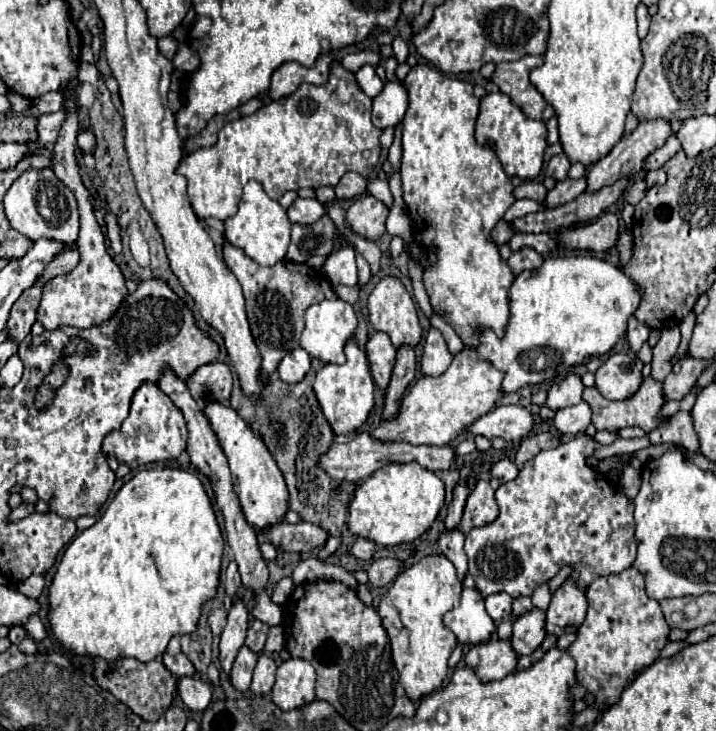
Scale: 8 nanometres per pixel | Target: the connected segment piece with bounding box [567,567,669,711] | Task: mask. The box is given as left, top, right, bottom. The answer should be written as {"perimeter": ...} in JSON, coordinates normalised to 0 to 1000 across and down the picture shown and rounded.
{"perimeter":[[[887,776],[834,789],[820,806],[820,822],[820,844],[792,891],[806,907],[806,932],[831,951],[842,973],[862,962],[867,945],[890,918],[906,912],[920,899],[920,891],[932,882],[934,855],[923,841],[920,825],[906,819],[898,787]]]}

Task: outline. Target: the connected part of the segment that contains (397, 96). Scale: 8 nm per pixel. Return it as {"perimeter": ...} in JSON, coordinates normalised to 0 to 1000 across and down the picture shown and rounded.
{"perimeter":[[[541,111],[535,124],[521,135],[521,171],[529,176],[541,176],[541,174],[554,174],[571,146],[571,127],[566,122],[566,116],[560,111]]]}

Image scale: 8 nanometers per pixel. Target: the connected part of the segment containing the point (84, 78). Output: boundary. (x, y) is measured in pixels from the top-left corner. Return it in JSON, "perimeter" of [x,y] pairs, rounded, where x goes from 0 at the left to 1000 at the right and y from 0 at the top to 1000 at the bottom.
{"perimeter":[[[113,85],[109,93],[109,108],[115,112],[131,115],[138,107],[140,100],[133,88]]]}

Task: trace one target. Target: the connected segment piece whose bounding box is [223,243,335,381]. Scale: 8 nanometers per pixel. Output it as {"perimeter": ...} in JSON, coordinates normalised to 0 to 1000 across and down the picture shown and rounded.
{"perimeter":[[[323,332],[311,335],[311,354],[314,354],[314,363],[325,371],[325,376],[331,379],[331,384],[339,393],[351,456],[353,456],[356,469],[367,488],[365,518],[373,521],[376,510],[387,505],[398,480],[406,480],[409,475],[418,472],[426,423],[451,409],[464,409],[468,406],[468,401],[462,398],[462,390],[454,379],[448,379],[443,373],[437,376],[437,368],[432,363],[392,357],[384,365],[365,365],[365,363],[353,360],[351,354],[345,354],[342,346]]]}

